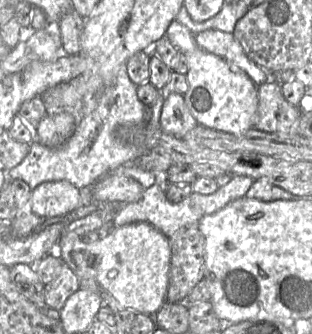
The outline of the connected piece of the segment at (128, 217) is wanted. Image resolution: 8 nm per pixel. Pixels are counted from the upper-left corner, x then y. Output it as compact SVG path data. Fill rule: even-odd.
M234 175L227 185L219 187L215 193L202 195L192 192L186 199L179 203L170 202L165 192L159 188L158 183L155 181L151 187L144 189L143 196L139 201L126 203L123 206L112 222L114 225L113 229L131 223L147 222L170 240L174 233L181 227L188 224L199 223L204 216L213 214L232 201L245 197L254 181L253 178L248 176Z

